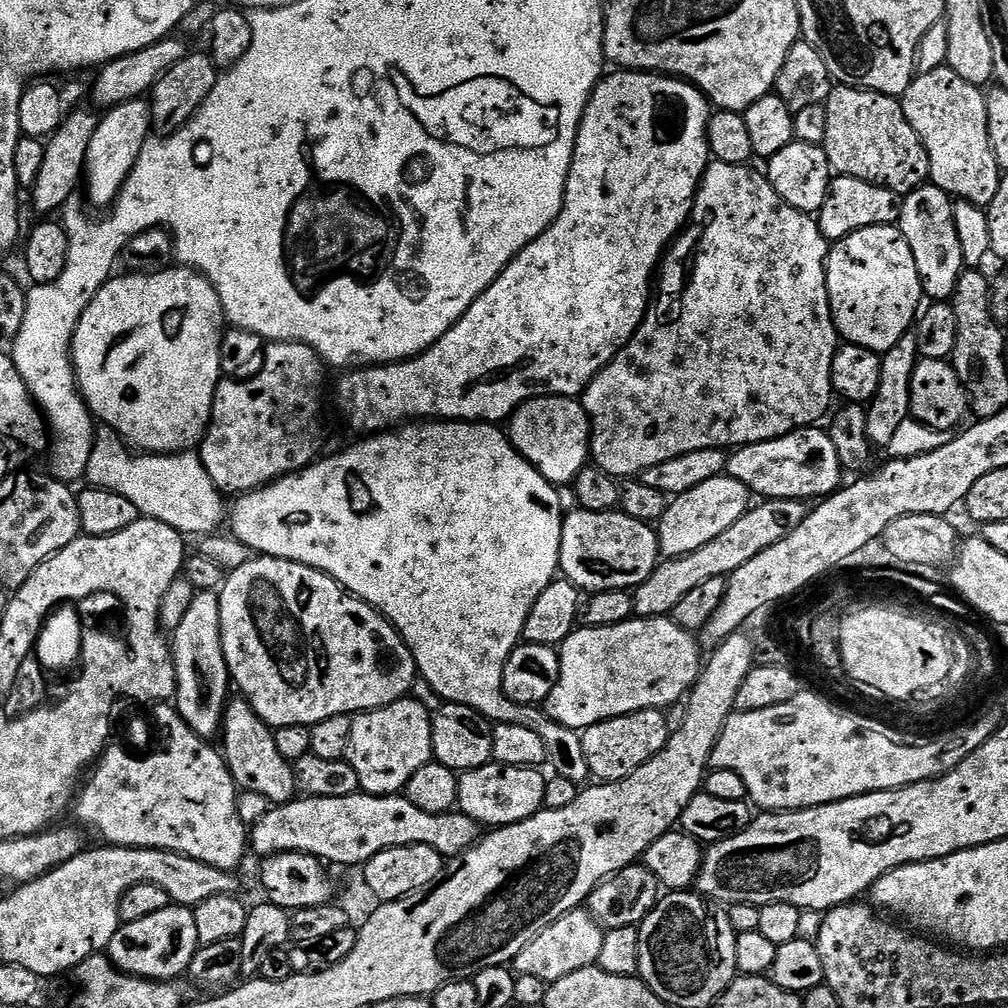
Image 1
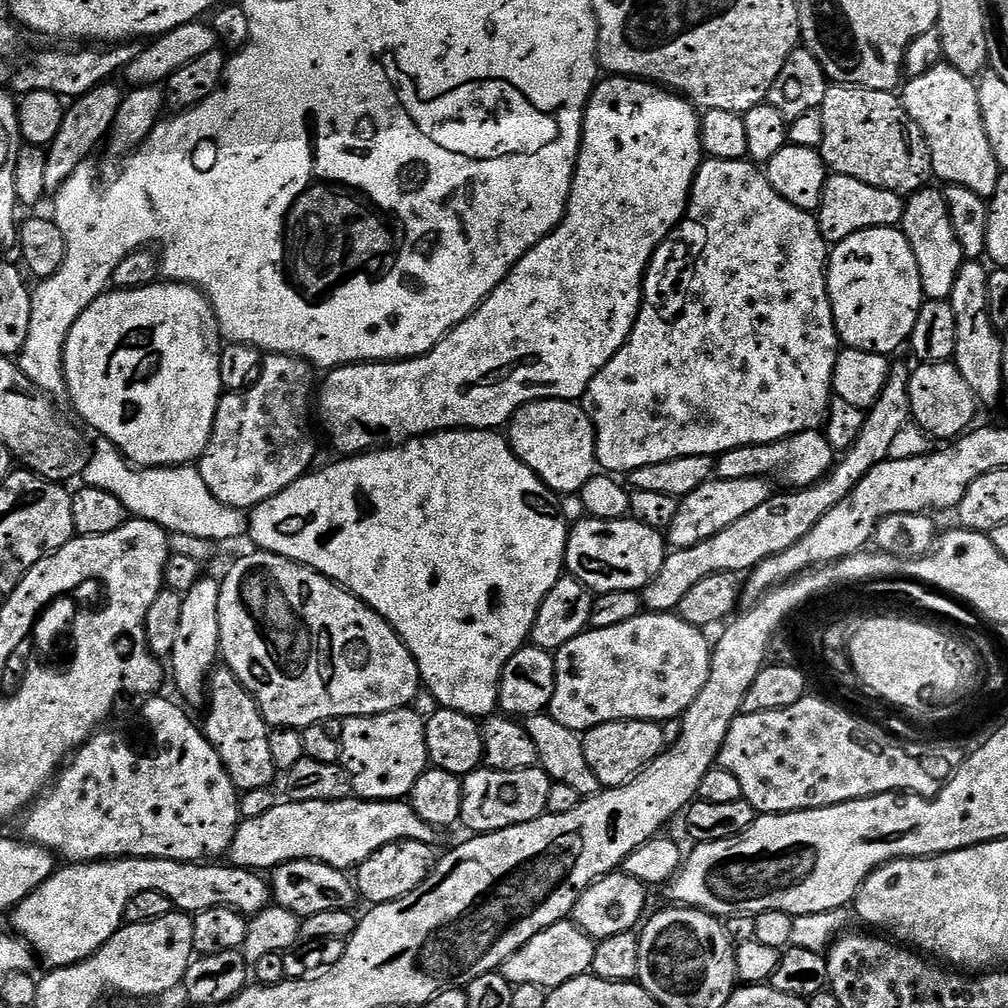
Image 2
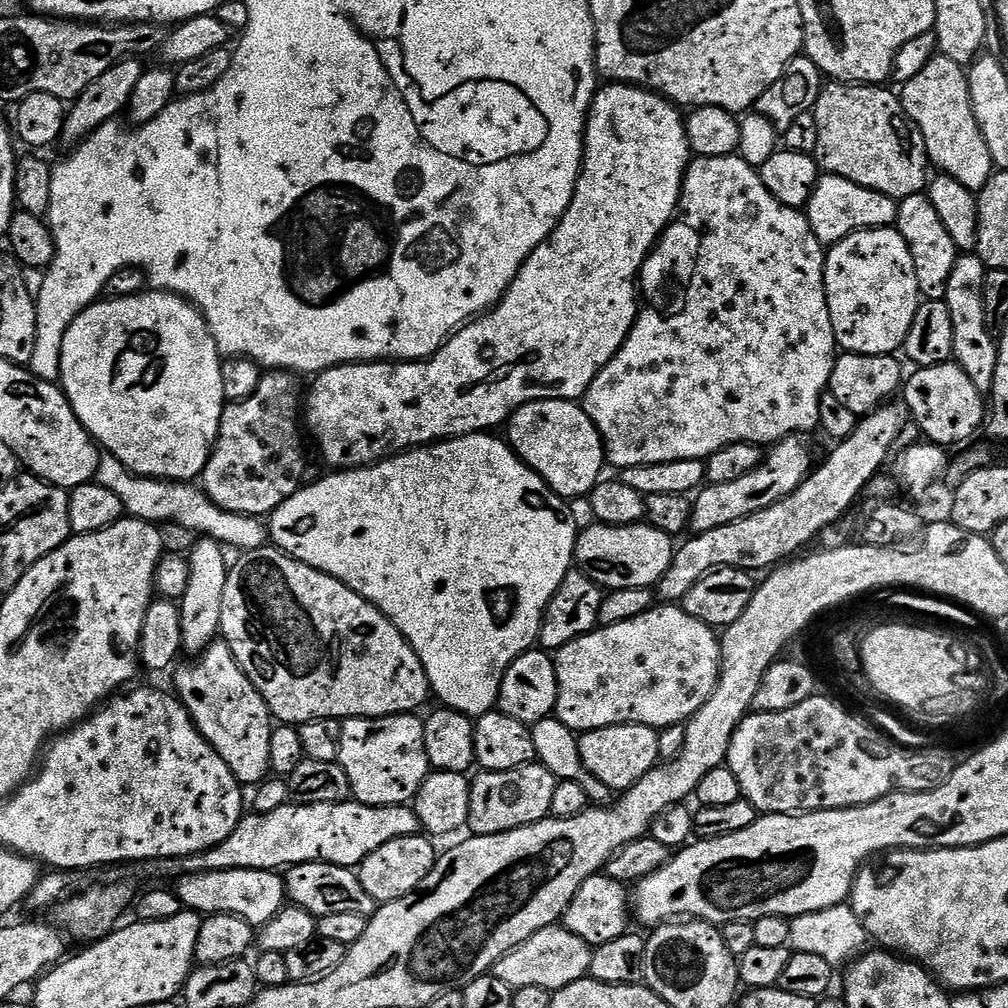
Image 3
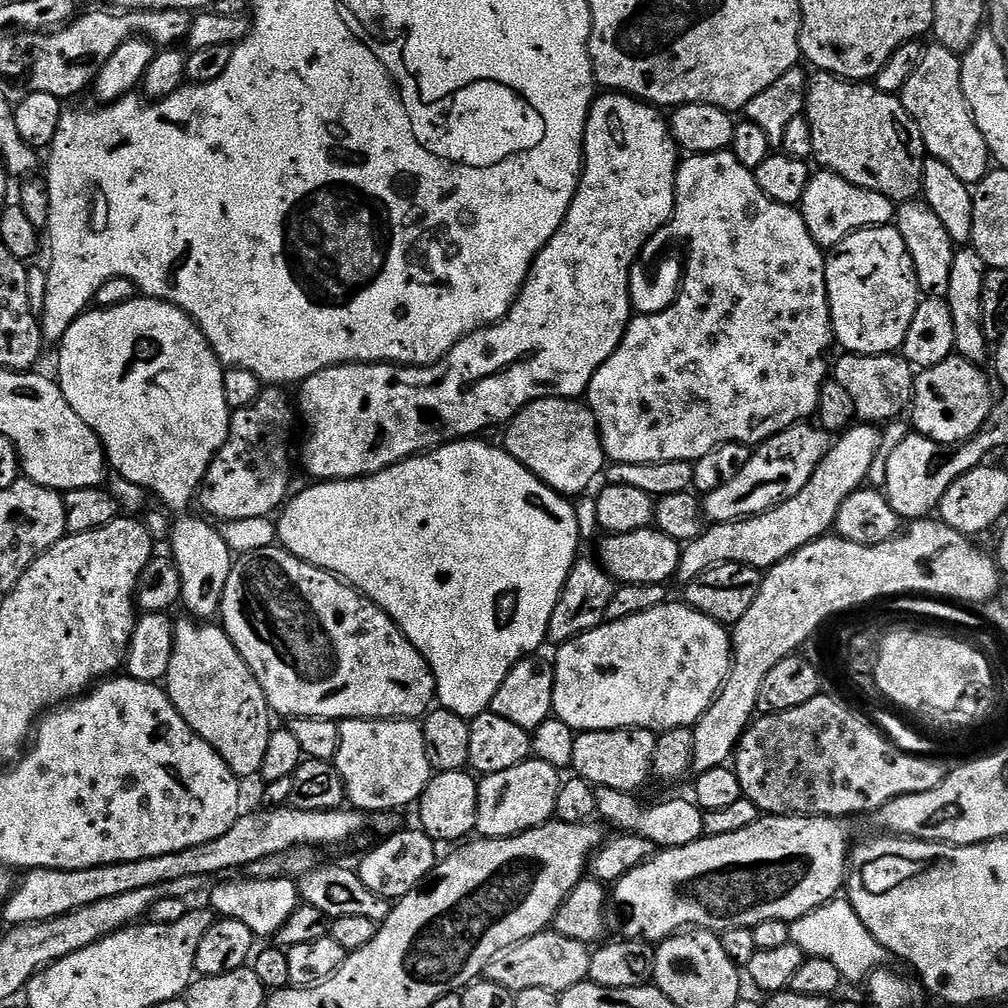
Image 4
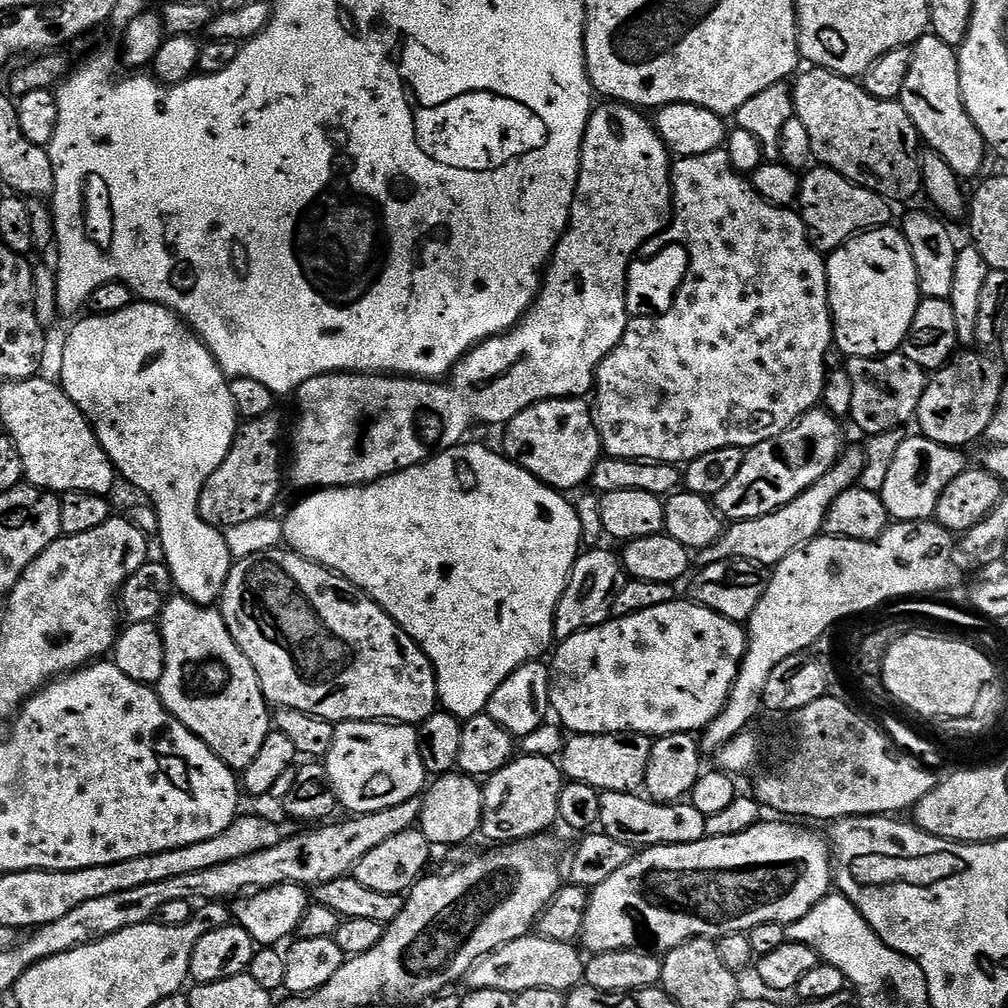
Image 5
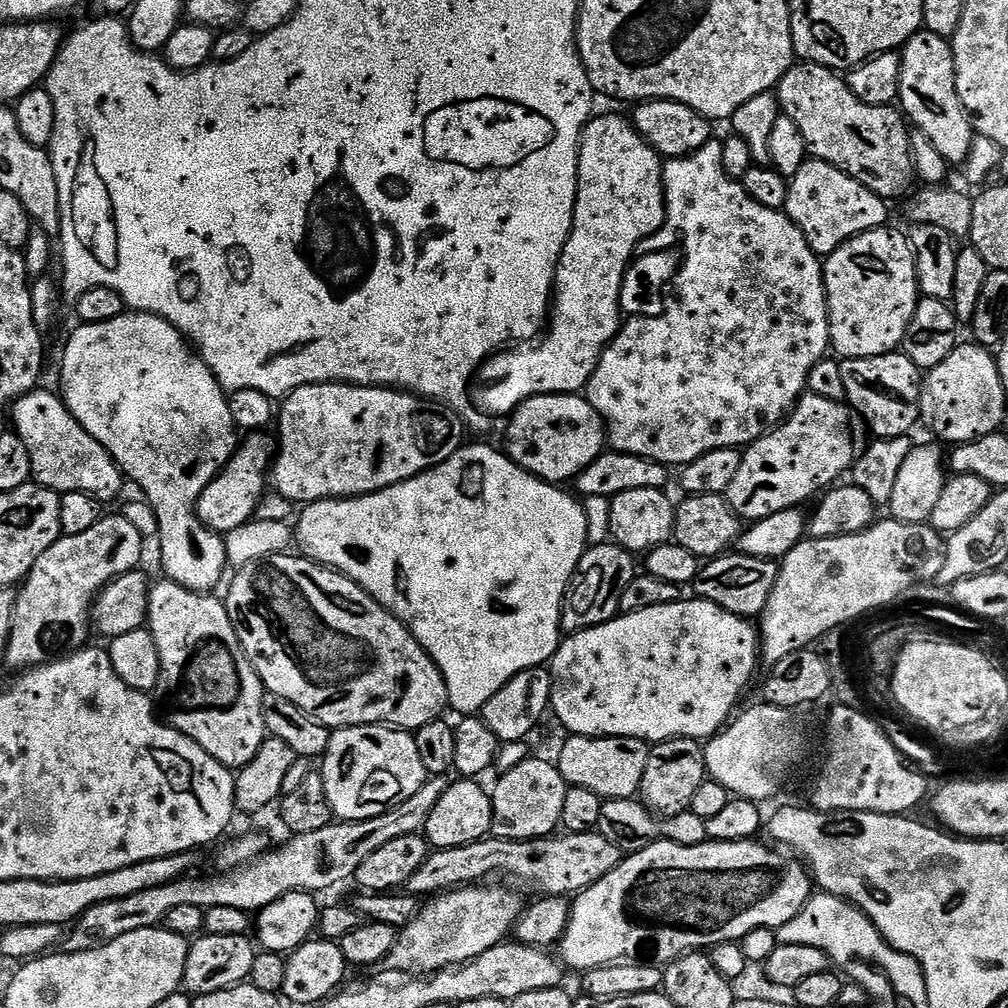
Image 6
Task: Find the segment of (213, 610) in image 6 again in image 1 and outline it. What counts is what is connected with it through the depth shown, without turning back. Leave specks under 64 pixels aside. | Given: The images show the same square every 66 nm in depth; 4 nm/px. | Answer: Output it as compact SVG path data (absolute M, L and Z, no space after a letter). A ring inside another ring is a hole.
M243 698L229 699L224 707L222 737L224 748L222 755L232 775L232 783L237 789L262 794L269 805L287 804L297 795L296 769L282 754L278 754L278 745L272 737L273 729L248 705Z

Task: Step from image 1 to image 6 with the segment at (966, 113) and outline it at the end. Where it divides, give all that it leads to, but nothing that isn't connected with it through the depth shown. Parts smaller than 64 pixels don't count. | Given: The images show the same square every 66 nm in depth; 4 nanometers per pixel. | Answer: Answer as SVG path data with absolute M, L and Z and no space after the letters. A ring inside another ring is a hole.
M921 30L905 42L900 52L898 104L903 115L914 125L915 131L926 134L926 138L934 142L938 154L942 154L942 158L946 158L949 165L963 165L970 154L974 133L970 118L958 98L954 54L951 43L945 37Z

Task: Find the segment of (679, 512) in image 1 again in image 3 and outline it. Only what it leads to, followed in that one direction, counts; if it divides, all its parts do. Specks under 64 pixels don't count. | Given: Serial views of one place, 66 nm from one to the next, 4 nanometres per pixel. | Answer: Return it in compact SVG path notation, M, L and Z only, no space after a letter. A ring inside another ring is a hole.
M799 435L787 437L769 447L759 466L750 470L750 474L742 474L742 478L734 478L734 482L708 484L695 493L692 500L693 533L714 530L718 526L726 526L730 522L738 522L750 514L766 510L772 504L797 491L800 484L809 476L814 459L808 453Z

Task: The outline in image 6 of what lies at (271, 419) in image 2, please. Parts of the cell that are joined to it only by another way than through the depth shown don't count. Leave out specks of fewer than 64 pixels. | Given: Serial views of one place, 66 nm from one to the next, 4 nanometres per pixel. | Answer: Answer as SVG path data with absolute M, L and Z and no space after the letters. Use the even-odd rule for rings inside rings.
M263 431L245 435L223 470L202 490L196 503L198 518L211 532L227 534L251 521L260 500L270 488L270 469L274 463L274 440Z

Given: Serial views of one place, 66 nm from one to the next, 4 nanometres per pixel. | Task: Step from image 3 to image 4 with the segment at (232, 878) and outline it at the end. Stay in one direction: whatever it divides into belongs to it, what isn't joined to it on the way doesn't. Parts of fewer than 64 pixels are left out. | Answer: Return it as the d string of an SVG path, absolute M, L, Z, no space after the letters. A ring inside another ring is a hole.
M287 876L269 880L243 879L228 880L225 884L213 883L207 893L208 900L212 903L211 911L217 917L237 920L243 922L245 926L250 926L253 937L275 937L280 928L286 924L286 918L290 918L290 914L294 914L294 910L302 903L297 881Z

